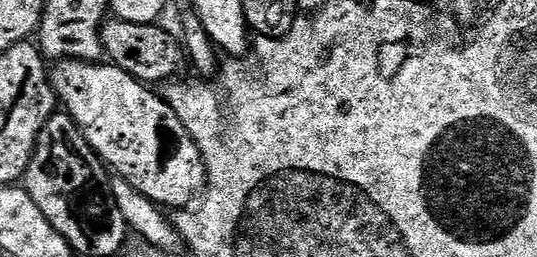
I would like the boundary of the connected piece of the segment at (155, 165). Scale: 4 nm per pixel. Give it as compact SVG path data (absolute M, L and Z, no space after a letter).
M69 60L59 61L55 66L58 67L50 70L50 83L54 85L54 93L58 95L59 103L64 107L65 113L74 117L88 144L117 177L128 180L128 184L132 184L136 192L148 196L163 208L189 207L193 203L190 201L194 197L195 201L203 193L206 185L206 165L200 148L161 93L154 91L153 94L149 85L137 82L119 66Z

